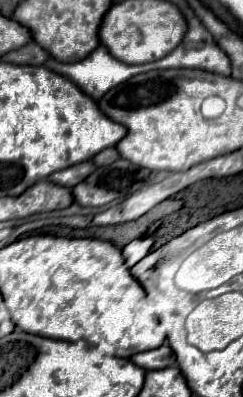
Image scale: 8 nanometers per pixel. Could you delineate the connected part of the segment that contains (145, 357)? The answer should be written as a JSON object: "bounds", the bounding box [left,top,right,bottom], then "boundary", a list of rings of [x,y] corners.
{"bounds":[131,344,175,370],"boundary":[[[163,344],[155,350],[147,350],[147,352],[139,352],[131,358],[137,366],[145,368],[145,370],[159,370],[159,368],[167,368],[167,366],[175,366],[175,356],[173,350],[169,348],[169,344]]]}

